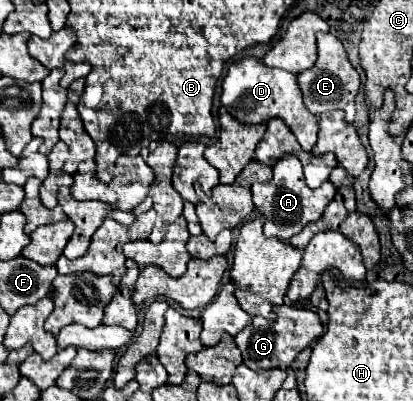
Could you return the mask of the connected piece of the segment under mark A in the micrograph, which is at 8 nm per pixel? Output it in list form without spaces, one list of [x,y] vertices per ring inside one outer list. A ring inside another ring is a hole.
[[[285,154],[273,166],[273,180],[269,180],[265,184],[253,184],[251,186],[253,204],[265,216],[263,230],[269,234],[269,238],[279,238],[283,242],[289,242],[291,236],[299,234],[299,230],[303,230],[305,224],[319,220],[319,216],[323,214],[325,206],[331,202],[335,192],[337,190],[335,190],[335,186],[329,180],[317,190],[307,188],[305,182],[303,182],[301,162],[295,156],[291,156],[291,154]]]

